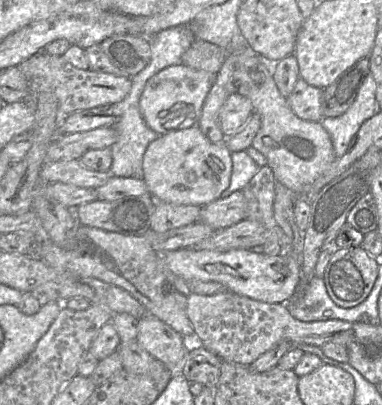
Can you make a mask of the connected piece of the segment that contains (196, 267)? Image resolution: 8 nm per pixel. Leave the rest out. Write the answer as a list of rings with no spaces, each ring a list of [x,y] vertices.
[[[275,182],[273,217],[276,224],[282,229],[288,237],[291,251],[286,256],[268,256],[263,253],[255,253],[248,249],[232,249],[226,252],[212,250],[195,250],[192,248],[180,248],[163,253],[164,262],[167,267],[176,275],[182,277],[186,282],[191,280],[215,281],[226,286],[228,291],[238,295],[246,296],[254,300],[266,303],[280,303],[285,305],[288,299],[294,294],[300,279],[300,269],[302,265],[303,251],[303,232],[301,232],[294,218],[295,194],[280,182]]]

